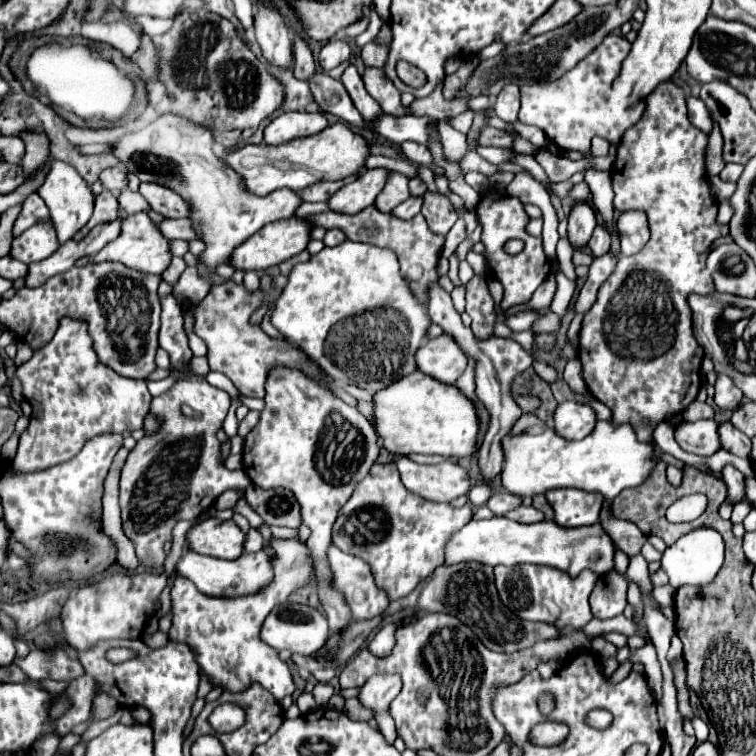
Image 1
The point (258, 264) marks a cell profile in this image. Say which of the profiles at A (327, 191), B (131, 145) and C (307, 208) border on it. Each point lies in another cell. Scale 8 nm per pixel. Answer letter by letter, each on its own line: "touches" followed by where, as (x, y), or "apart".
A: apart
B: touches (256, 233)
C: touches (301, 217)

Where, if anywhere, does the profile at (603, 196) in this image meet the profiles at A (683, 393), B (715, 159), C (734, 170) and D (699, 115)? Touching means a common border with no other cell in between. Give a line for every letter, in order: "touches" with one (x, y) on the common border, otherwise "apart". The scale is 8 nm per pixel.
A: touches (612, 189)
B: apart
C: apart
D: apart

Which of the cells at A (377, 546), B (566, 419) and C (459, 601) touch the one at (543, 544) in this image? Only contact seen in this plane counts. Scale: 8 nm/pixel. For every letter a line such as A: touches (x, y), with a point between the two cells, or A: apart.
A: touches (450, 538)
B: apart
C: touches (469, 561)

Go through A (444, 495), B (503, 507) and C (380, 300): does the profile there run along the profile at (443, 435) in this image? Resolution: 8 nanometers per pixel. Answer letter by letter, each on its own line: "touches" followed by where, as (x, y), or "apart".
A: touches (452, 459)
B: apart
C: touches (395, 381)

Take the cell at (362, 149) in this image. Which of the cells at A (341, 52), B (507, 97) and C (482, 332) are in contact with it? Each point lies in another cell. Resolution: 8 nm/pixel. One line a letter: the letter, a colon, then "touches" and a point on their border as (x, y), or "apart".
A: apart
B: apart
C: apart

